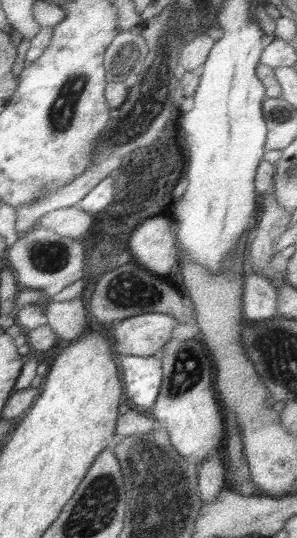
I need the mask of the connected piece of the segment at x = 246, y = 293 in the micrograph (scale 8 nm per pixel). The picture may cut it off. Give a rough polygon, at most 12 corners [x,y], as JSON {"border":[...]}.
{"border":[[261,273],[243,277],[241,311],[245,323],[275,313],[277,287]]}

